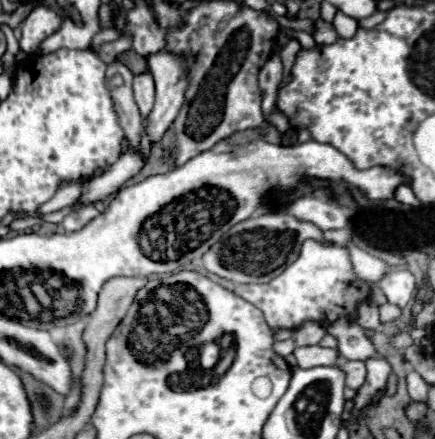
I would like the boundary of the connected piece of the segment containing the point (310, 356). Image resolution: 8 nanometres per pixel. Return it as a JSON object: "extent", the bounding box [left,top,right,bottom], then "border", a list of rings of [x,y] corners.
{"extent":[294,345,336,369],"border":[[[320,345],[296,347],[294,357],[296,357],[298,367],[302,369],[310,369],[318,365],[336,365],[336,349],[326,349]]]}

